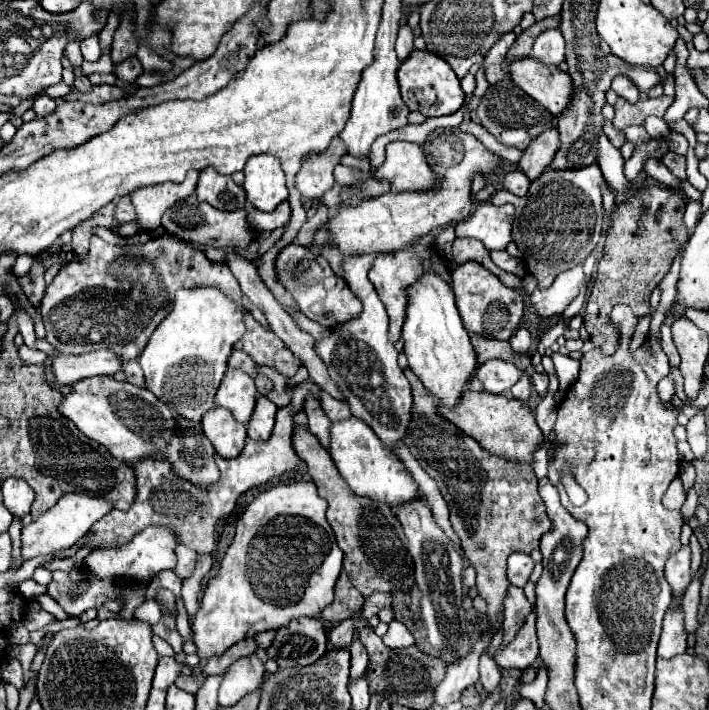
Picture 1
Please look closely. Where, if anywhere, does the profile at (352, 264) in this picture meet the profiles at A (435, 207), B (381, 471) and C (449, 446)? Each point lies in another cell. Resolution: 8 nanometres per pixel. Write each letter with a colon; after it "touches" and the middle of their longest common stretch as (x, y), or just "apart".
A: touches (359, 253)
B: touches (373, 431)
C: touches (412, 403)

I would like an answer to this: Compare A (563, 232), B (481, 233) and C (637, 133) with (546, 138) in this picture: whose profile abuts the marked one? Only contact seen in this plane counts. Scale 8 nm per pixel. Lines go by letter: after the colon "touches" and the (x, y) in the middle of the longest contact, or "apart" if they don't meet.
A: touches (540, 174)
B: apart
C: apart

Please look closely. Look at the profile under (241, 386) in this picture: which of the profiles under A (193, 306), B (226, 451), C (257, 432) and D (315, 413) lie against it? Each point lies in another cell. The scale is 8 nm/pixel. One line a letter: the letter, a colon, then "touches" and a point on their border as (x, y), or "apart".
A: touches (218, 386)
B: touches (231, 413)
C: touches (253, 409)
D: apart

